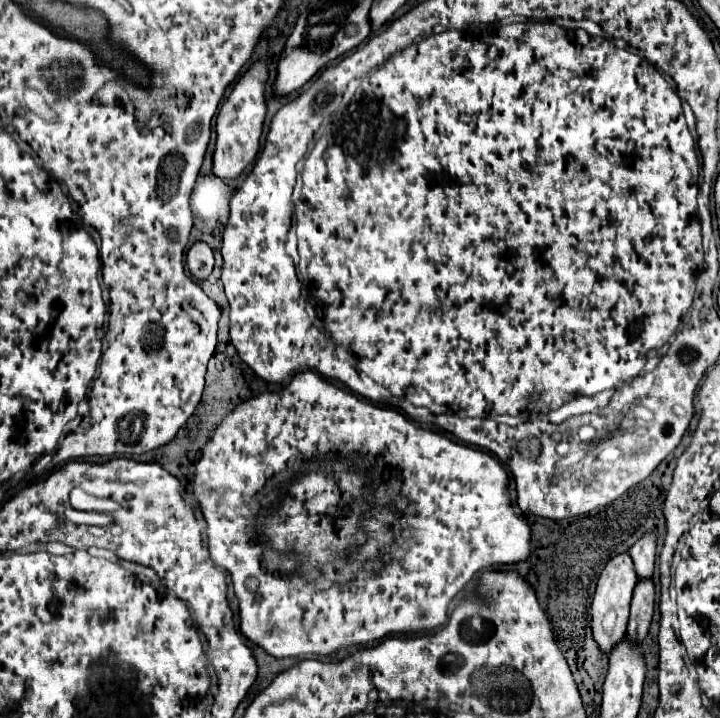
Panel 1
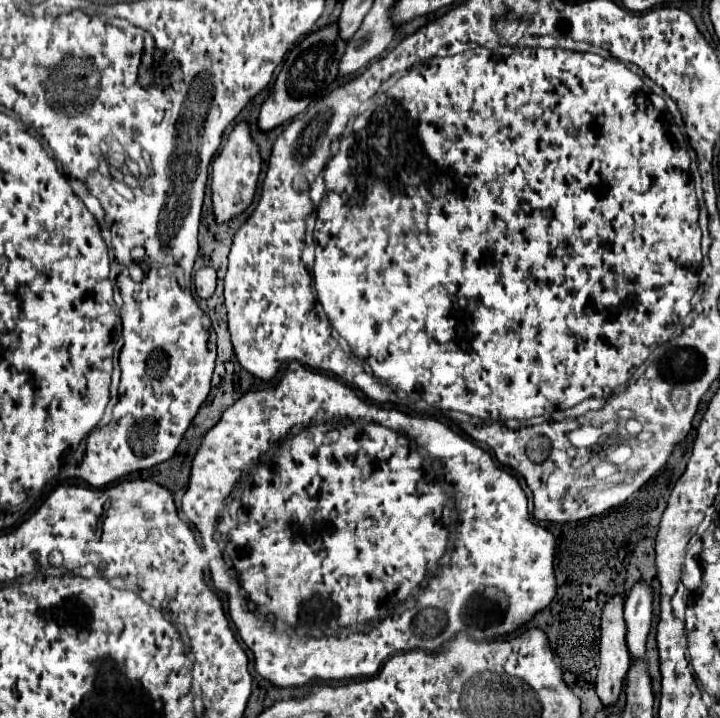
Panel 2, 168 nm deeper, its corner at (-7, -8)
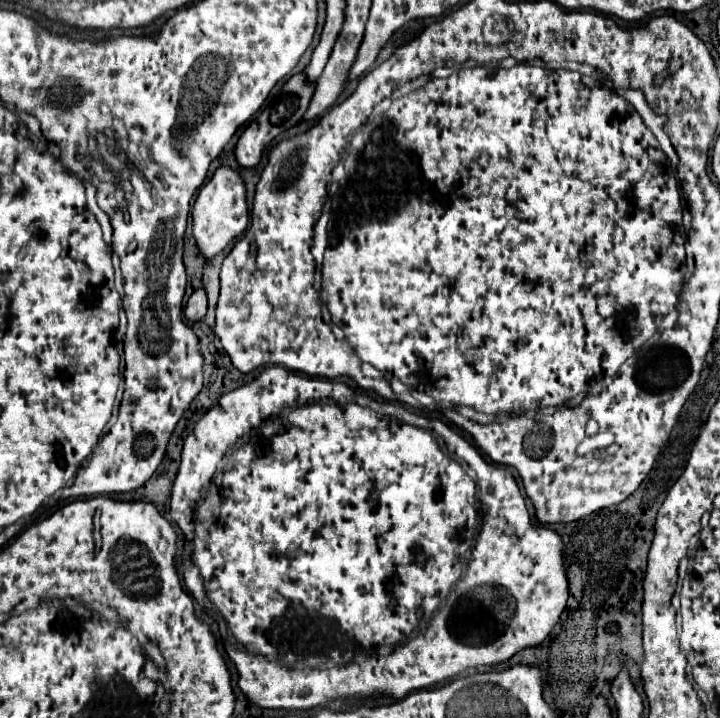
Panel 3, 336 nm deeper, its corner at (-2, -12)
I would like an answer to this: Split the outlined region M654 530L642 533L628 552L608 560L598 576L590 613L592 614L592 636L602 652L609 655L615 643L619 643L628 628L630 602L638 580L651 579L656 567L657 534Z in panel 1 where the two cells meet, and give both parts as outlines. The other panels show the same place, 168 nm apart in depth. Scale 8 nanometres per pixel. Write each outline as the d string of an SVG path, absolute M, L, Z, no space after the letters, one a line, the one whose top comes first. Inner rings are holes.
M654 530L642 533L628 553L635 564L638 580L651 579L656 567L657 534Z
M628 552L608 560L607 565L598 576L590 613L592 614L592 636L602 652L609 655L615 643L619 643L628 628L630 602L637 584L635 564Z

